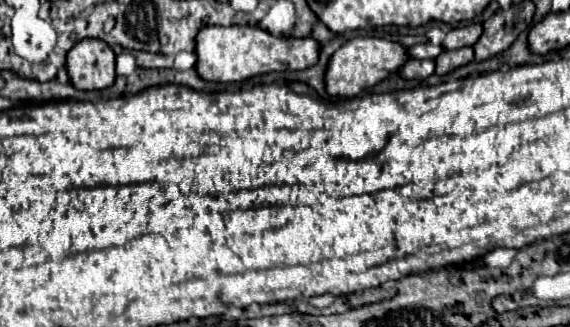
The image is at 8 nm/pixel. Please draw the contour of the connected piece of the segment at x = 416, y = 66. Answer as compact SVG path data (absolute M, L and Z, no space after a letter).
M412 58L400 68L400 74L408 80L426 80L428 76L434 74L434 68L436 68L434 60L416 60L416 58Z

